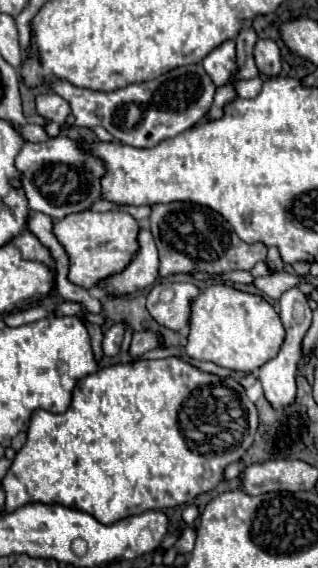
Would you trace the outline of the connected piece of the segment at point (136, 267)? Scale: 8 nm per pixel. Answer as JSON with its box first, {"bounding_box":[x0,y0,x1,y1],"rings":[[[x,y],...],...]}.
{"bounding_box":[98,228,158,296],"rings":[[[140,228],[138,232],[138,252],[130,260],[130,264],[108,278],[104,278],[98,286],[108,296],[126,296],[136,290],[144,290],[158,280],[158,250],[152,240],[150,230]]]}

